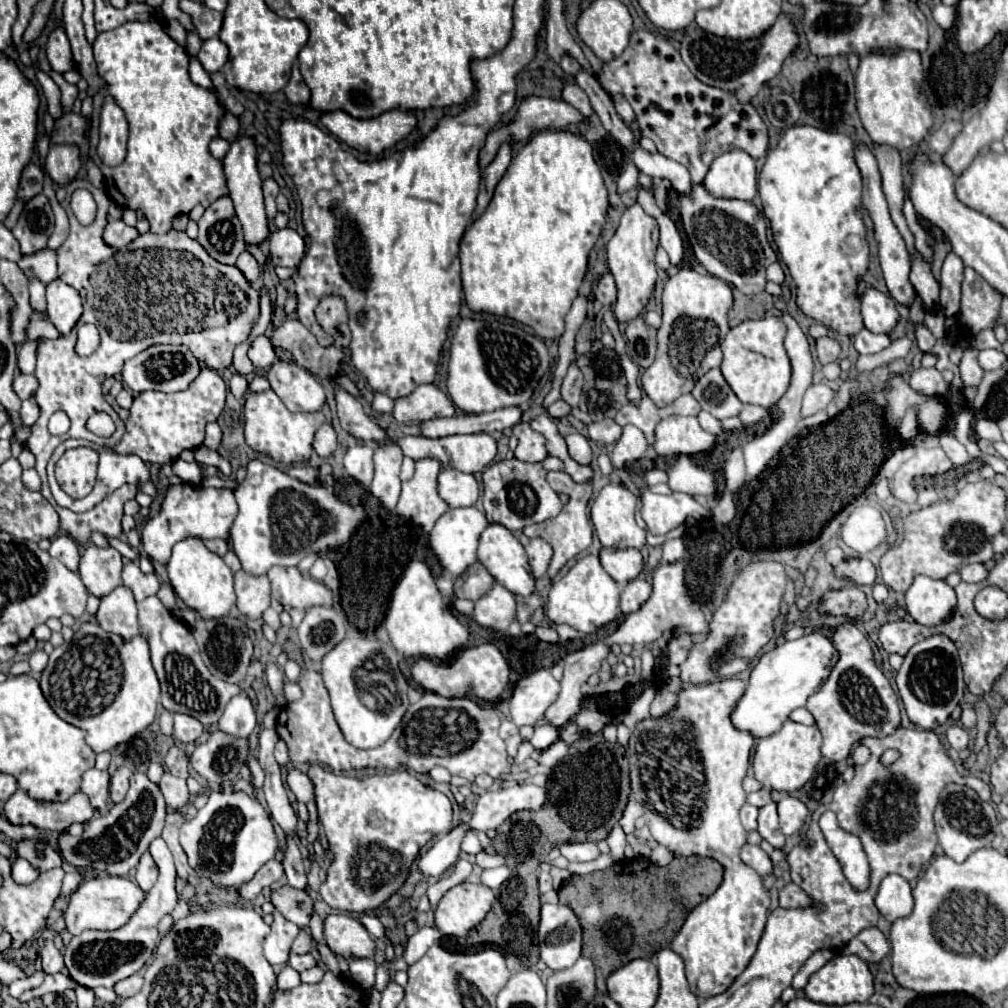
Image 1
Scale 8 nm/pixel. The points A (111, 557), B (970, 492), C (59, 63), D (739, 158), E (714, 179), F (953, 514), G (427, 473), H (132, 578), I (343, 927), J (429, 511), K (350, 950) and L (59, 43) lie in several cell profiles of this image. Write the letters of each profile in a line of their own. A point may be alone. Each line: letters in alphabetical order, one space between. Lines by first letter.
A
B F
C L
D E
G J
H
I K

